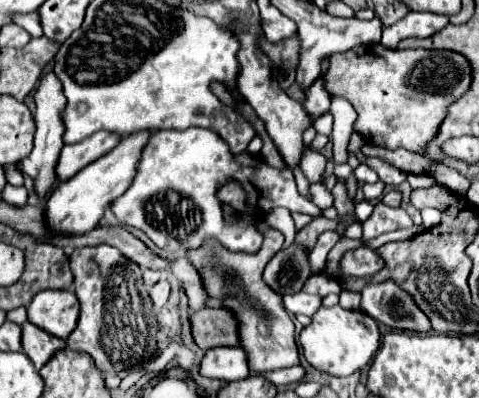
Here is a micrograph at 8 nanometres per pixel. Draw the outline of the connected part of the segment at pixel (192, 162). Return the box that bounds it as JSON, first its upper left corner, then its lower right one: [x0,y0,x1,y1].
[111,127,321,253]

